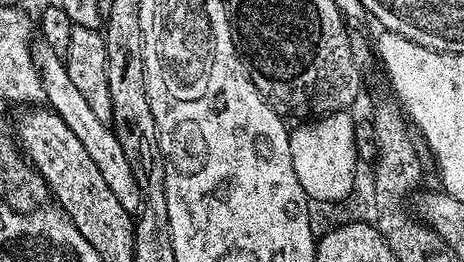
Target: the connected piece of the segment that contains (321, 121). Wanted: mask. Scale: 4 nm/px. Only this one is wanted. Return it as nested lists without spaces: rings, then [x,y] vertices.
[[[348,111],[326,113],[311,123],[300,123],[289,132],[290,159],[294,159],[294,175],[302,183],[302,191],[316,203],[343,202],[355,190],[358,180],[358,158],[355,145],[357,118]]]

